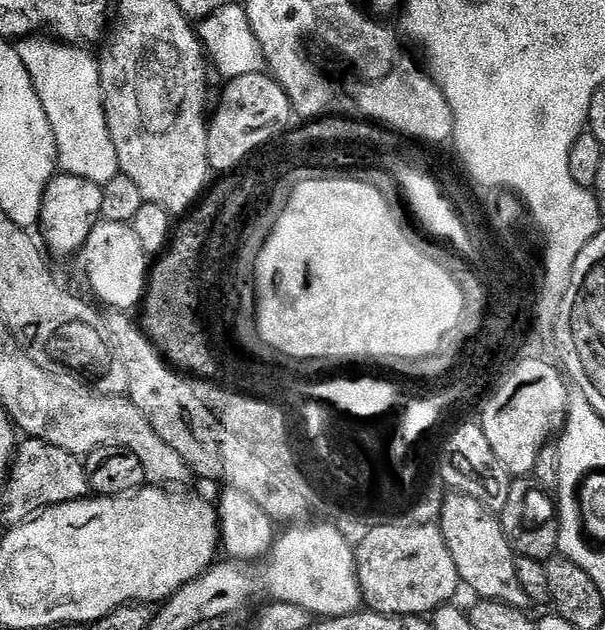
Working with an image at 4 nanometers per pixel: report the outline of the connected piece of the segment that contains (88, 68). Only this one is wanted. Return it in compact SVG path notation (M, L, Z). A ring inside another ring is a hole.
M31 35L16 45L18 62L30 76L54 136L56 165L63 174L104 186L119 176L118 156L106 126L98 64L81 48L67 47L42 35Z

